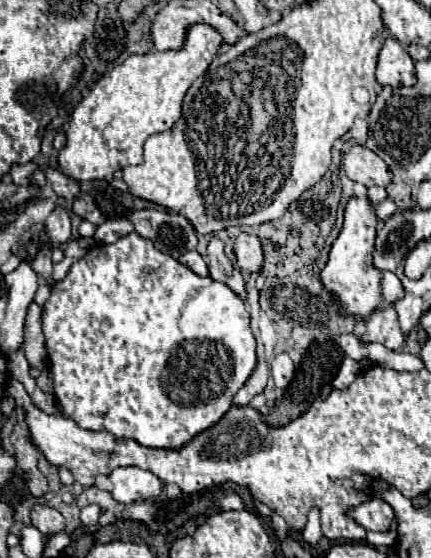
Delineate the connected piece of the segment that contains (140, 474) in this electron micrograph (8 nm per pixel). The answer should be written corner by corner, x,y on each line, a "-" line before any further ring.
136,466
112,470
110,480
114,484
114,490
112,490
114,500
122,504
156,498
162,494
162,482
158,480
158,476

